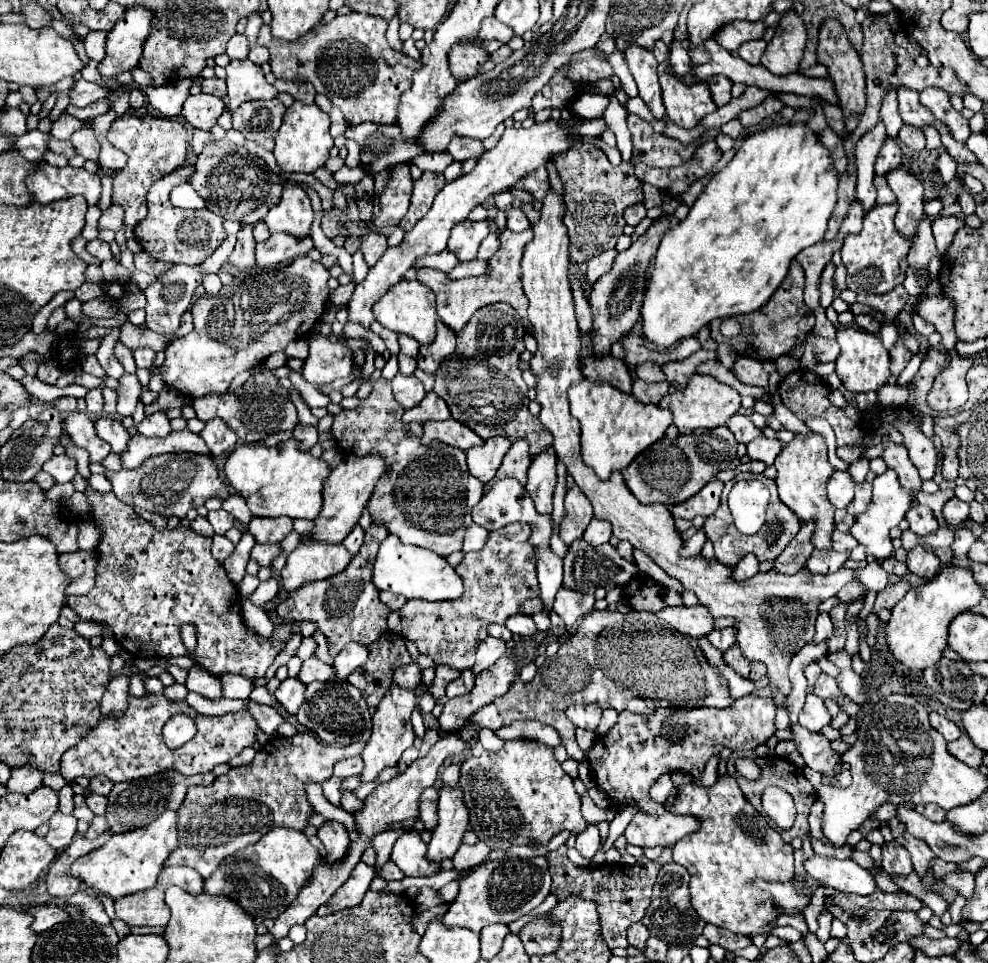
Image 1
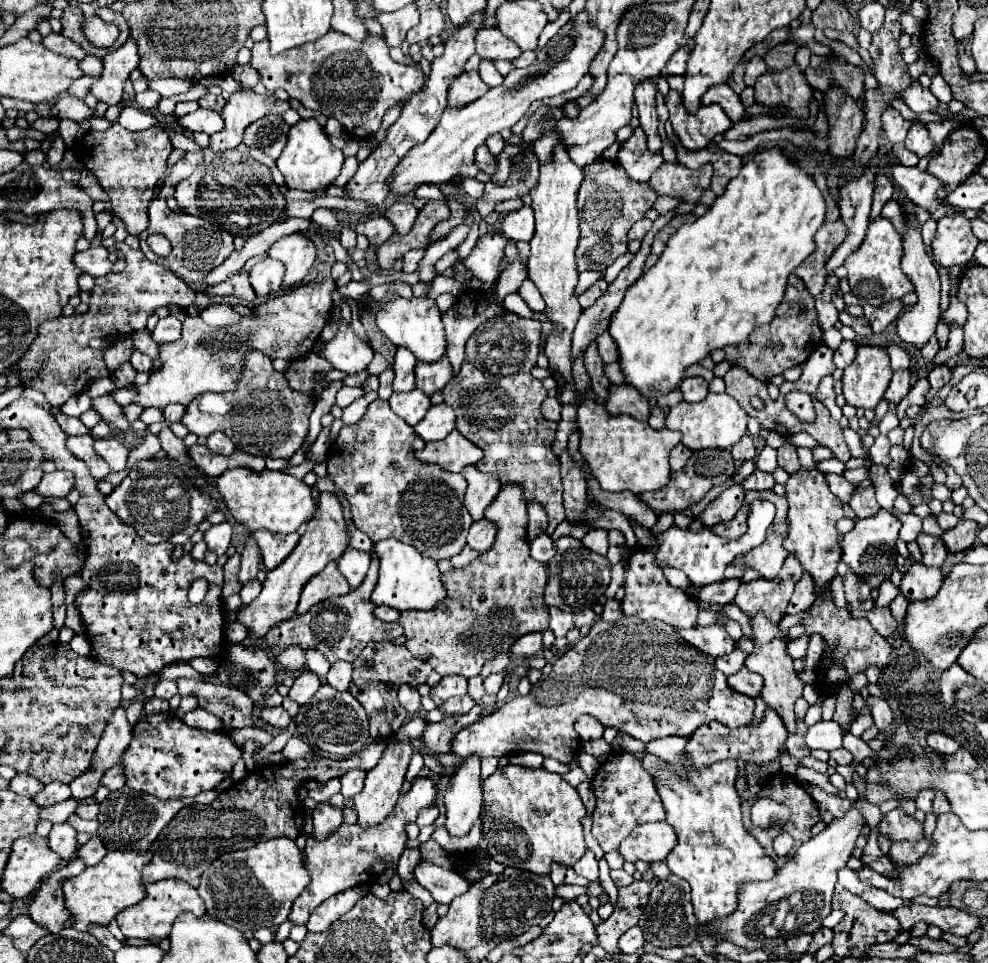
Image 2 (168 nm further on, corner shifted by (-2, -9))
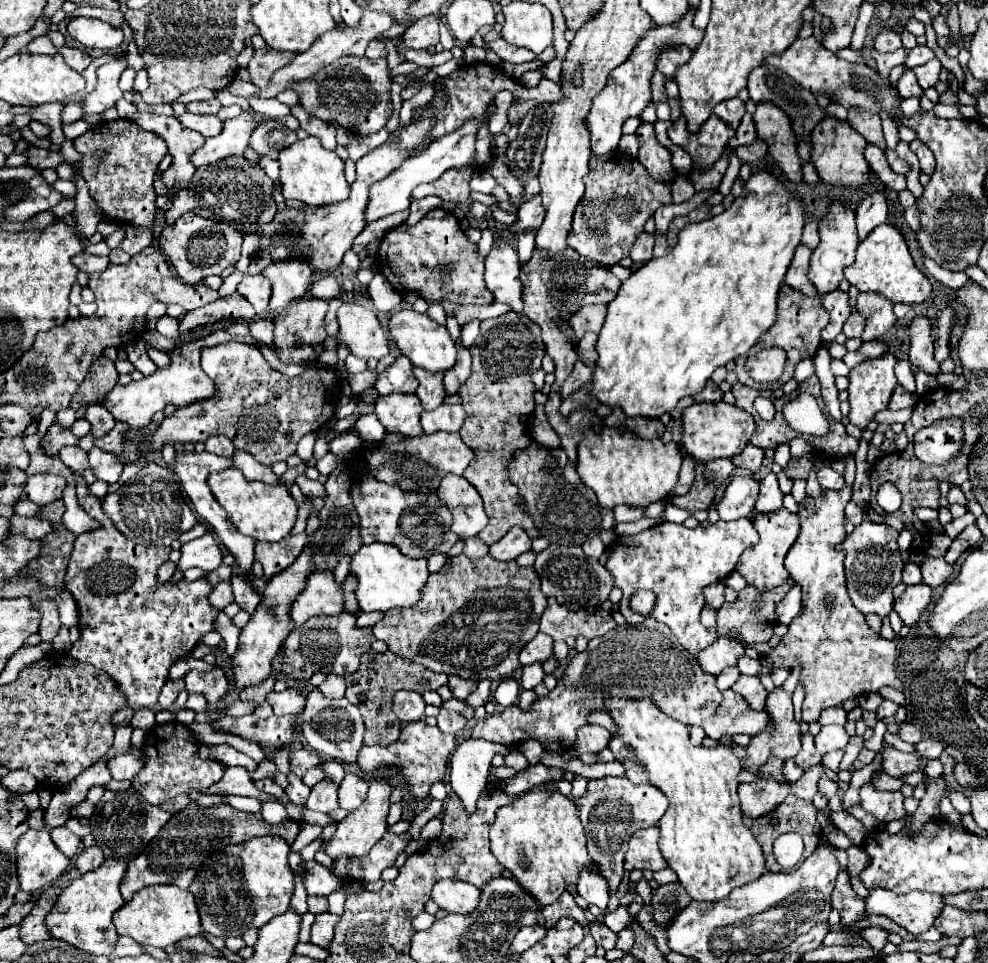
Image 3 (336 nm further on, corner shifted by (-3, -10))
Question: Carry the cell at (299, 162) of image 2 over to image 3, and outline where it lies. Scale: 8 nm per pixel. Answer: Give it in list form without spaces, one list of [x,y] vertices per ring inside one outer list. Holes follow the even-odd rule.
[[[307,136],[305,140],[297,140],[293,146],[281,150],[281,184],[285,200],[295,198],[305,202],[307,206],[325,206],[331,202],[339,202],[349,196],[349,184],[343,176],[343,160],[333,152],[325,150],[315,136]]]

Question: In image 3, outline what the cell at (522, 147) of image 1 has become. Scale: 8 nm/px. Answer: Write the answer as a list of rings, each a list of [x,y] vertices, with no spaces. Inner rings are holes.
[[[689,8],[687,14],[667,26],[655,26],[651,28],[633,48],[633,52],[629,54],[629,58],[617,66],[613,70],[613,74],[609,74],[607,86],[599,92],[599,96],[593,98],[593,106],[585,118],[585,126],[589,130],[591,136],[591,152],[595,156],[601,154],[609,154],[613,150],[617,150],[619,140],[621,140],[621,126],[629,116],[639,116],[645,106],[651,102],[651,76],[657,70],[657,58],[663,50],[671,48],[671,46],[689,46],[691,50],[695,50],[701,44],[703,38],[703,30],[697,30],[693,26],[693,16],[695,16],[697,8]]]

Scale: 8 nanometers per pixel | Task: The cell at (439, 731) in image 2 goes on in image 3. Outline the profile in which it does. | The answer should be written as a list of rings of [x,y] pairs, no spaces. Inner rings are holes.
[[[417,720],[417,722],[405,724],[399,738],[397,738],[397,742],[389,744],[387,748],[385,746],[363,746],[359,750],[357,764],[365,772],[375,770],[377,766],[393,766],[393,764],[401,766],[405,782],[409,784],[415,798],[421,800],[429,794],[431,784],[443,780],[443,776],[447,772],[449,756],[453,754],[455,748],[457,748],[457,740],[455,740],[453,734],[445,734],[437,726],[427,726],[423,720]]]

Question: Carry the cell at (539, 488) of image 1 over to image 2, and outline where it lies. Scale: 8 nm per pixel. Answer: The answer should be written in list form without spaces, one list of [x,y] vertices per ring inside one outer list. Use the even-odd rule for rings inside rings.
[[[528,503],[528,525],[526,525],[526,539],[532,543],[548,525],[548,515],[540,503]]]

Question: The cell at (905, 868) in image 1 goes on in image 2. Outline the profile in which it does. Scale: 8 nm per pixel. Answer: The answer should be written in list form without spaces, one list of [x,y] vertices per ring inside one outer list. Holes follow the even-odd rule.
[[[922,837],[920,841],[900,841],[900,843],[892,843],[888,857],[896,861],[896,865],[912,865],[924,855],[926,849],[928,849],[926,837]]]

